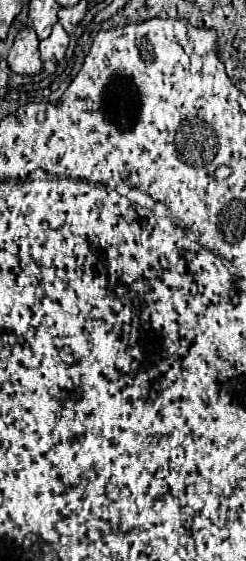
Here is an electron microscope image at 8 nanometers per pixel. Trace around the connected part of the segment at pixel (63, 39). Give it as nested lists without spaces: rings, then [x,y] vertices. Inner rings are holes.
[[[56,24],[52,28],[52,34],[40,42],[40,56],[42,60],[50,60],[56,64],[64,58],[66,48],[68,48],[68,34],[60,24]]]

